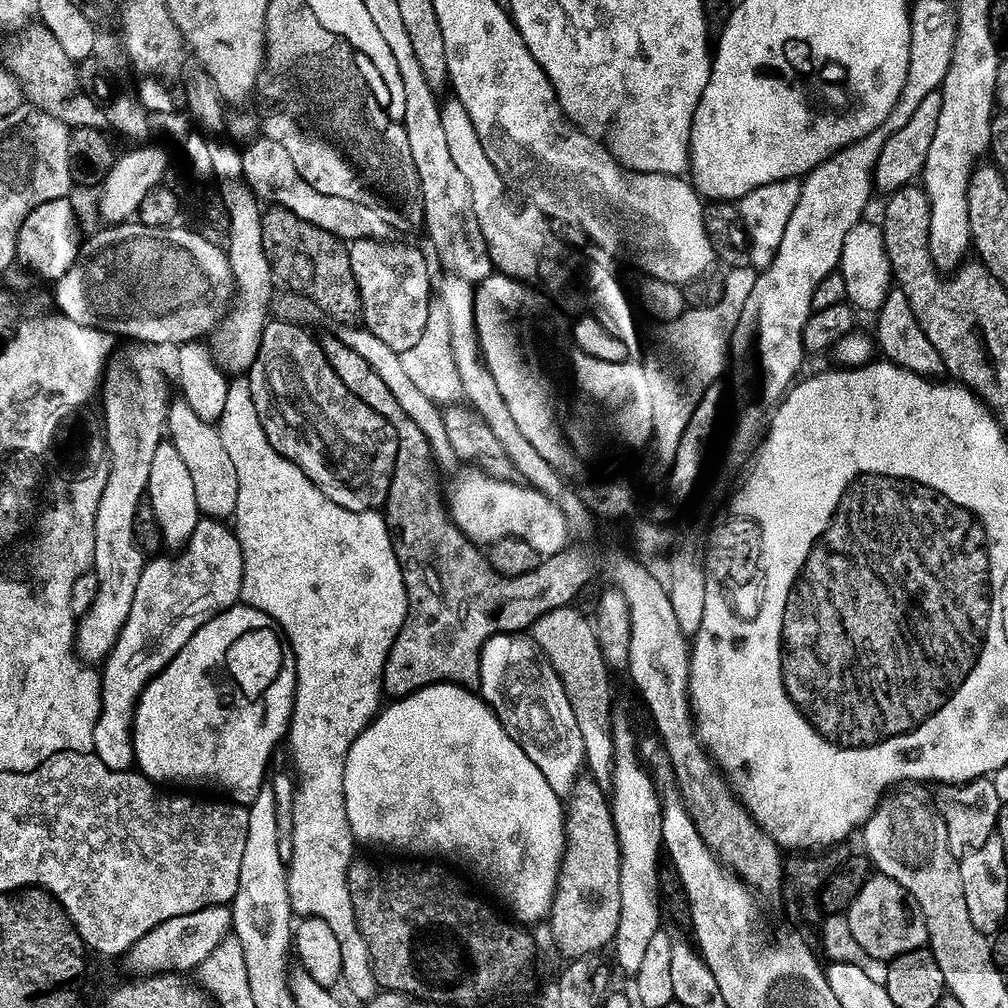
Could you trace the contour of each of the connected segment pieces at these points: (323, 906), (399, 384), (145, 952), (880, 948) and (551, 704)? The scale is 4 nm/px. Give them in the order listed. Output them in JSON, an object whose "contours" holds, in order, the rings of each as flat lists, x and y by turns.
{"contours":[[[247,379,239,380,242,394,233,395,228,411,230,426,220,428,220,437,226,454,230,454,230,462,234,462,234,470,238,470,234,531,244,555,240,600,262,610,276,623,296,658,296,701,292,703,292,722,286,740,292,743,292,764,304,771,304,777,292,804,288,893,297,917,320,918,334,930,334,938,342,946,343,983,348,983,349,990,361,1002,367,1002,376,995,378,985,366,938,358,930,356,911,350,902,348,867,354,859,354,837,346,818,344,778,340,774,346,770,346,758,356,735,381,711,384,663,408,613,408,591,402,582,402,570,383,513,355,512,330,502,294,460,268,441,268,432,256,409,258,402,244,392,248,390]],[[344,326,339,331,340,341,346,346,350,346,350,350,354,350,356,354,362,354,362,358,366,358,366,362,370,362,370,366,374,366,378,378,382,378,382,382,386,382,386,387,390,389,390,394,394,394,394,398,398,398,402,410,406,410,406,414,410,414,414,426,418,426,418,430,422,430,422,434,426,434,426,442,430,442,432,453,436,455,437,465,444,470,457,466,458,459,453,447,450,446,441,409,433,400,426,398,426,394,422,394,422,390,418,390,418,386,414,386,414,381,406,375,406,369,402,367,400,353,390,350,390,346,386,346,386,342,382,342,382,338,378,338,363,326]],[[215,904,192,914,179,915,160,922,125,953,124,962,133,975,160,975,162,972,182,974,197,969,214,948,231,933,232,910,228,904]],[[881,874,869,875,862,890,846,910,848,925,862,945,862,950,874,958,889,962,907,951,923,948,929,943,924,917,904,888,890,877]],[[501,632,499,636,491,636,480,655,478,692,500,719,506,734,542,770,546,782,550,782,557,794,563,793,563,788,565,791,570,784,564,775,585,767,582,730,578,730,572,703,566,698,554,666,540,653,540,647,524,634]]]}

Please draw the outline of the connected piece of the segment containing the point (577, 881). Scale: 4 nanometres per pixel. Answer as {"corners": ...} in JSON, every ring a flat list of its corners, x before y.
{"corners":[[591,778,571,785,572,797,566,800,564,813,564,849,560,858,560,873,556,876,556,892,552,896,552,908,548,911,546,925,552,931,552,940,564,958,590,956,599,953,613,943,618,928,619,910,619,840,609,809,606,792]]}

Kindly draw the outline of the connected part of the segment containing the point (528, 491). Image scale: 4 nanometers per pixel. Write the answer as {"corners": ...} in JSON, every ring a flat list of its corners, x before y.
{"corners":[[479,466,465,467,465,472,456,480,456,492,448,492,446,507,448,515,459,526,462,534,480,546,491,546,493,542,506,537,518,537,520,541,529,543,540,556,553,556,569,547,571,521,559,506,548,496,542,494,531,485,511,480,496,480]]}

